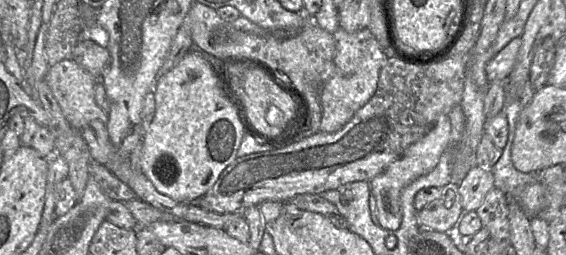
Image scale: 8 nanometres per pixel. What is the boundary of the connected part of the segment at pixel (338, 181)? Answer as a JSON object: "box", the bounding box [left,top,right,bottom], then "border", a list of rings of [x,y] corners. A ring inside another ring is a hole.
{"box":[198,55,466,214],"border":[[[449,55],[440,62],[424,66],[408,64],[394,56],[389,57],[380,71],[374,95],[342,128],[330,133],[314,133],[277,149],[237,157],[223,170],[198,204],[221,214],[242,212],[247,207],[259,206],[265,201],[286,201],[303,193],[321,195],[323,192],[337,190],[349,183],[370,182],[390,164],[401,158],[409,146],[427,134],[440,115],[447,115],[460,103],[466,56]]]}

